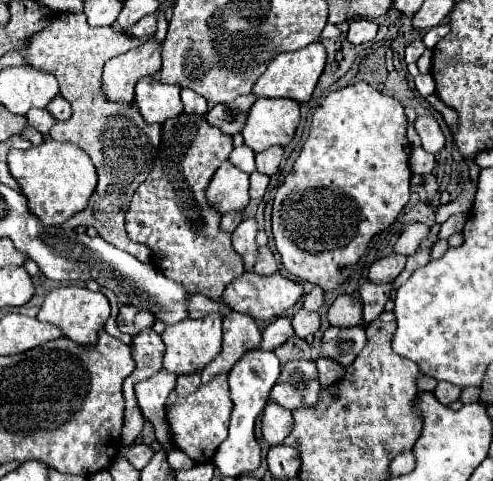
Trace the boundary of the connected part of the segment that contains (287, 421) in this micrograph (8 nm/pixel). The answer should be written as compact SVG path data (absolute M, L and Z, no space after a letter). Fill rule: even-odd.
M274 402L266 404L262 412L262 436L270 446L282 444L284 438L292 432L292 426L294 426L292 412Z

